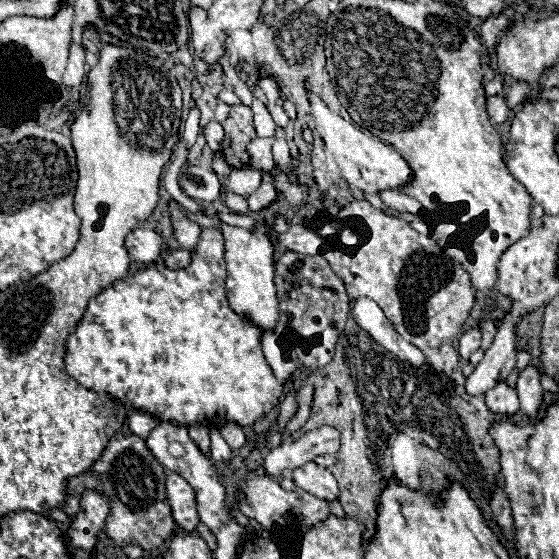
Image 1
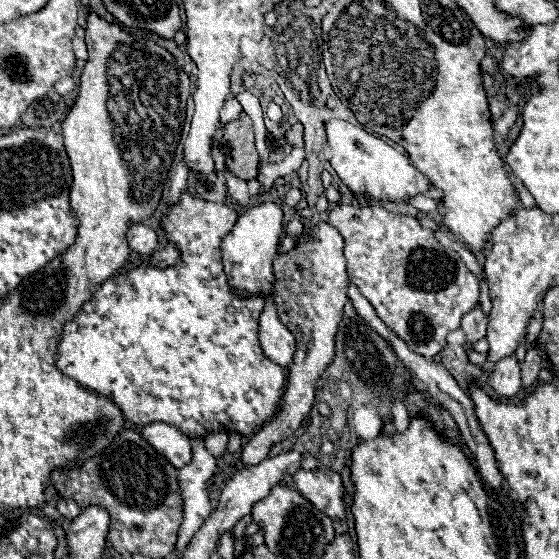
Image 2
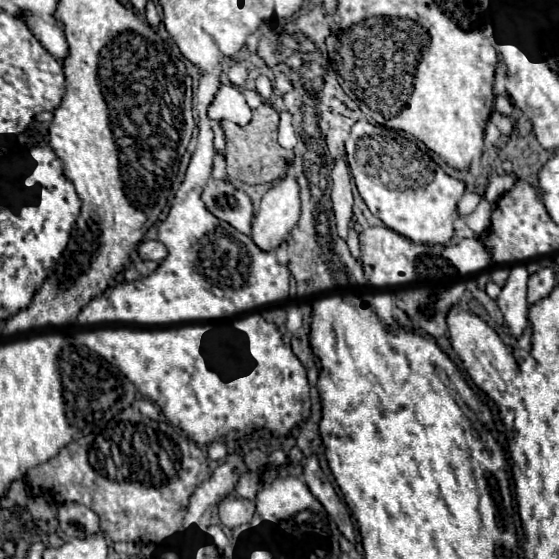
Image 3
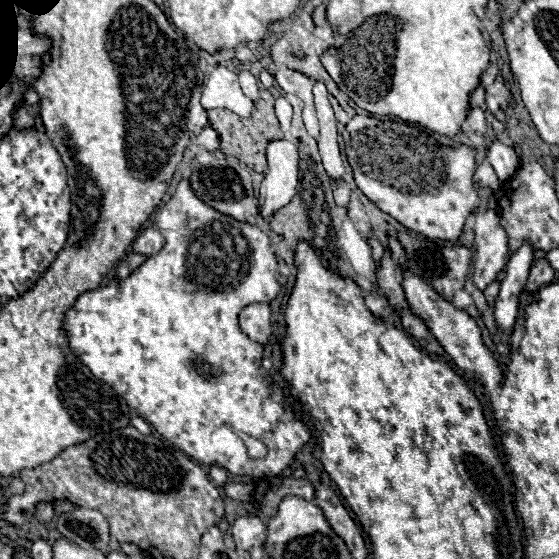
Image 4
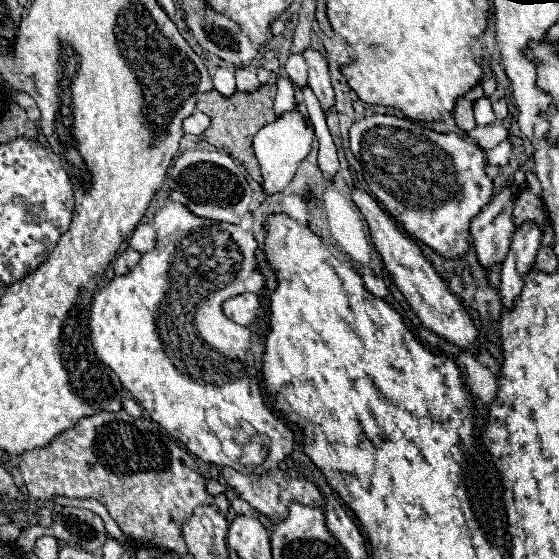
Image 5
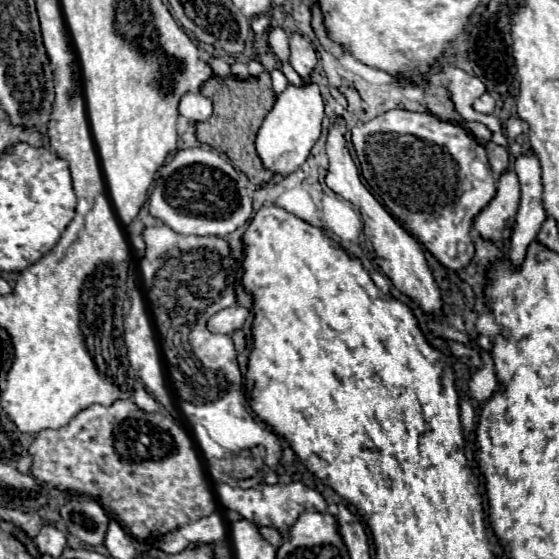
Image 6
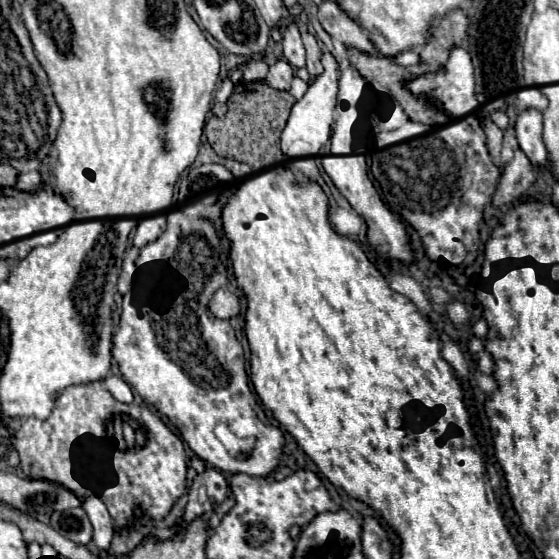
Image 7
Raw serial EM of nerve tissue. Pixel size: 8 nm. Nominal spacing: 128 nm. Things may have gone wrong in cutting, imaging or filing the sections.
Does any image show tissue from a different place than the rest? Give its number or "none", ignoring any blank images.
none

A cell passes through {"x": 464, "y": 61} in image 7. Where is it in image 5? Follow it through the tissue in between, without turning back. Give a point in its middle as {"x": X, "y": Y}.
{"x": 485, "y": 116}

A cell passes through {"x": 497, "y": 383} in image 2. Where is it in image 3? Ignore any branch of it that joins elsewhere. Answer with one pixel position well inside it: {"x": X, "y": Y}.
{"x": 513, "y": 303}

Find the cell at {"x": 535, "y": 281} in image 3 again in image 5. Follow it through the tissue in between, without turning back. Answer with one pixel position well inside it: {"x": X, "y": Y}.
{"x": 547, "y": 262}

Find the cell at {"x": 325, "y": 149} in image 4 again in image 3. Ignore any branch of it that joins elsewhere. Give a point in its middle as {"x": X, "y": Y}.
{"x": 342, "y": 191}

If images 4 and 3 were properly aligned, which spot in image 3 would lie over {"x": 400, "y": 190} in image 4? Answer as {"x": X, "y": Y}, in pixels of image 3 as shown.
{"x": 405, "y": 200}

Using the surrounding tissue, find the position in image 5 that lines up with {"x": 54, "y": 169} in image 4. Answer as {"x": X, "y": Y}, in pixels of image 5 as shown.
{"x": 58, "y": 169}

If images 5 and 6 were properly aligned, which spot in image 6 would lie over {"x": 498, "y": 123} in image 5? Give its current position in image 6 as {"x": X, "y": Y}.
{"x": 498, "y": 119}

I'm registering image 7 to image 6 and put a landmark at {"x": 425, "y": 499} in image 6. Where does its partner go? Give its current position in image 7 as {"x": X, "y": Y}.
{"x": 437, "y": 496}

